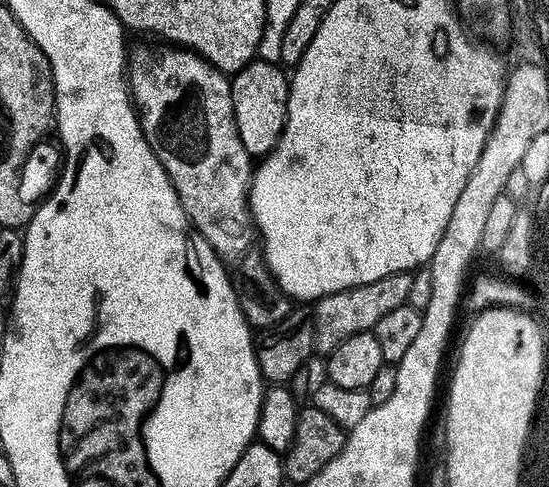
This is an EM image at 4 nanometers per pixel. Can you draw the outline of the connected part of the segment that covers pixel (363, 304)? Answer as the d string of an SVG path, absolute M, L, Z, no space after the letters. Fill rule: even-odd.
M409 273L393 274L376 284L357 286L355 290L345 290L342 294L330 294L321 299L317 303L318 311L312 323L317 353L323 356L333 354L344 340L373 331L380 320L388 316L388 312L396 312L396 308L407 305L411 301L410 293L414 290L414 282L410 278L413 277Z

